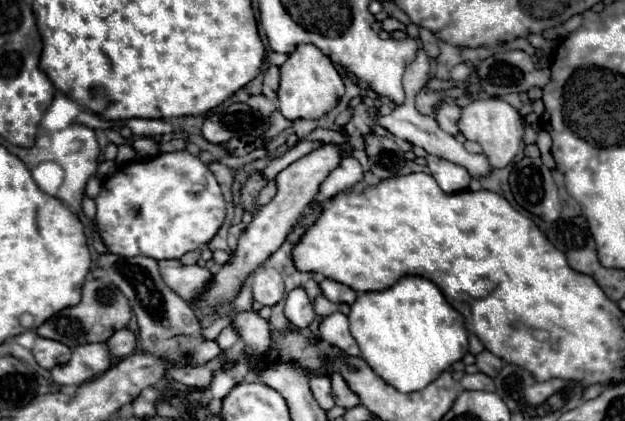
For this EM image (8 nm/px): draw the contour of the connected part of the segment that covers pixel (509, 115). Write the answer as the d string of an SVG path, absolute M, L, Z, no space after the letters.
M477 98L469 102L461 112L459 132L467 140L481 144L483 154L487 156L491 168L505 168L519 152L521 140L523 140L523 124L521 124L519 112L511 104L503 102L501 98Z

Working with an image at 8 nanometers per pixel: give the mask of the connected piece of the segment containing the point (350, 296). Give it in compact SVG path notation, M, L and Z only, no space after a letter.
M327 278L321 280L319 286L321 286L323 296L329 298L331 302L337 302L337 304L341 304L341 302L345 302L345 304L353 304L353 300L357 298L355 290L351 290L351 288L345 286L345 284L339 284L339 282L333 282L333 280L327 280Z

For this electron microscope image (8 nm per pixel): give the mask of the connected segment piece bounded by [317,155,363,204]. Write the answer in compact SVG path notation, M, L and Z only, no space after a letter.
M352 155L343 156L339 166L333 170L321 184L321 194L317 200L325 204L337 192L347 192L363 178L363 168Z

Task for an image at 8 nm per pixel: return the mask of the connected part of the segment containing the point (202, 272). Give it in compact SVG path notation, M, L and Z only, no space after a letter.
M159 260L159 272L163 282L183 300L193 300L193 296L201 292L211 276L207 268L185 266L179 260Z

